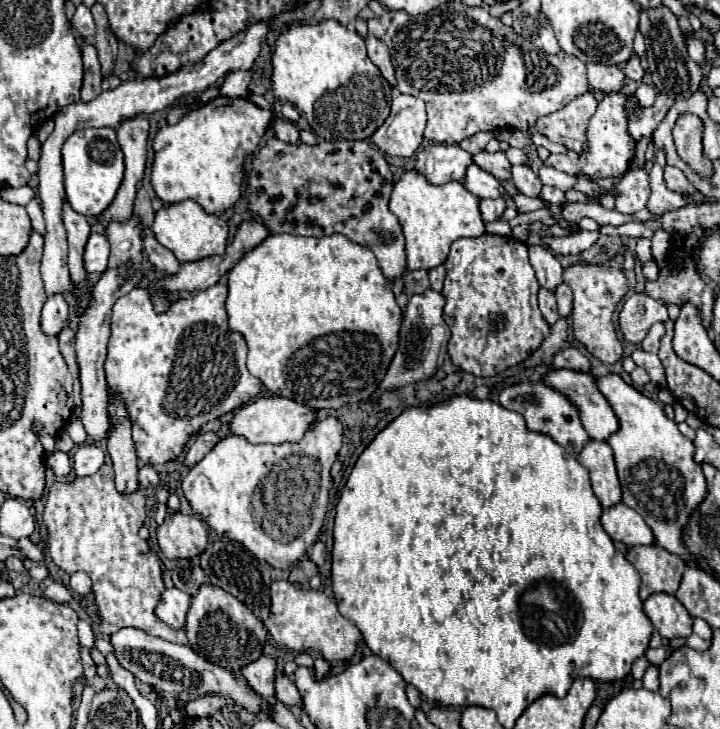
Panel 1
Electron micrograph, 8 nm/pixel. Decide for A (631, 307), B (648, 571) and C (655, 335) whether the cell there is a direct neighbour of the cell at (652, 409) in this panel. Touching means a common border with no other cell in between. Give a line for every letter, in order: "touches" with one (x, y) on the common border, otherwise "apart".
A: apart
B: touches (671, 553)
C: apart

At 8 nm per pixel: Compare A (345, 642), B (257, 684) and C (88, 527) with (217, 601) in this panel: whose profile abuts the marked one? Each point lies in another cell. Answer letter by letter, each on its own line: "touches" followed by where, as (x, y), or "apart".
A: touches (266, 629)
B: touches (251, 662)
C: touches (186, 636)

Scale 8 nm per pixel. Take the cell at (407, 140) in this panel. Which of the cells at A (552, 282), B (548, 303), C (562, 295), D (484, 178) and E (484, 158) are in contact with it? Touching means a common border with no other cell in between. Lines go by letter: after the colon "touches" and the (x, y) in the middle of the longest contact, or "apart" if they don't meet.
A: apart
B: apart
C: apart
D: apart
E: apart

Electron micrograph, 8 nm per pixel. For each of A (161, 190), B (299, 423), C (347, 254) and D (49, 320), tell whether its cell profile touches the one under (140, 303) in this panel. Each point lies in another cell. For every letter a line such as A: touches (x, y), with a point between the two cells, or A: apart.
A: apart
B: touches (250, 401)
C: touches (242, 337)
D: apart

